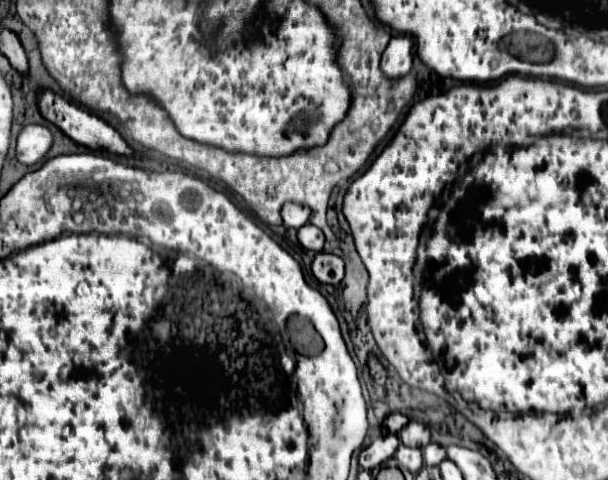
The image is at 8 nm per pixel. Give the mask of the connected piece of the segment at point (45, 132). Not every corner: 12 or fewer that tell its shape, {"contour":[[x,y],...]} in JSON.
{"contour":[[24,126],[16,158],[38,164],[52,148],[46,126]]}

